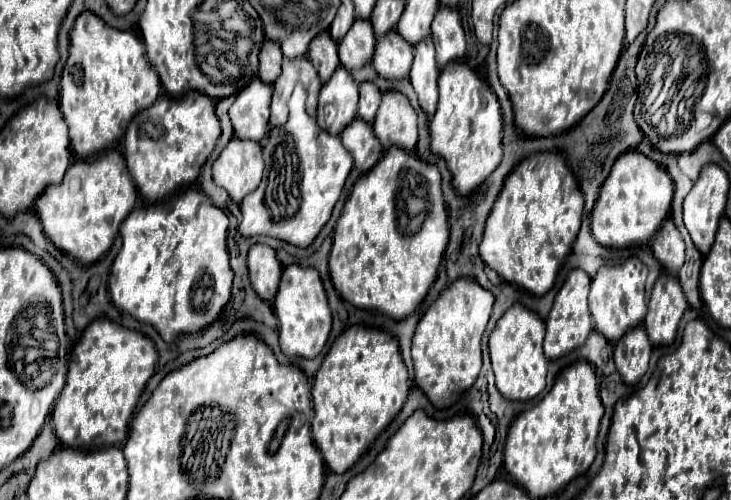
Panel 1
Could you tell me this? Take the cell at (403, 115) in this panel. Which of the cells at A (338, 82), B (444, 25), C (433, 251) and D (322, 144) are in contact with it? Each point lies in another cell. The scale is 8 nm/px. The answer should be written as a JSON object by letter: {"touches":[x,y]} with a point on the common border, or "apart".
{"A":"apart","B":"apart","C":{"touches":[399,148]},"D":"apart"}

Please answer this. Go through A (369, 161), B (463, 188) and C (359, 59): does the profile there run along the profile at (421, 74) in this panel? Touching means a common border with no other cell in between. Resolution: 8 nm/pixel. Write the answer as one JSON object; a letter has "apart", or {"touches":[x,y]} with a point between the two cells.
{"A":"apart","B":{"touches":[438,94]},"C":"apart"}

